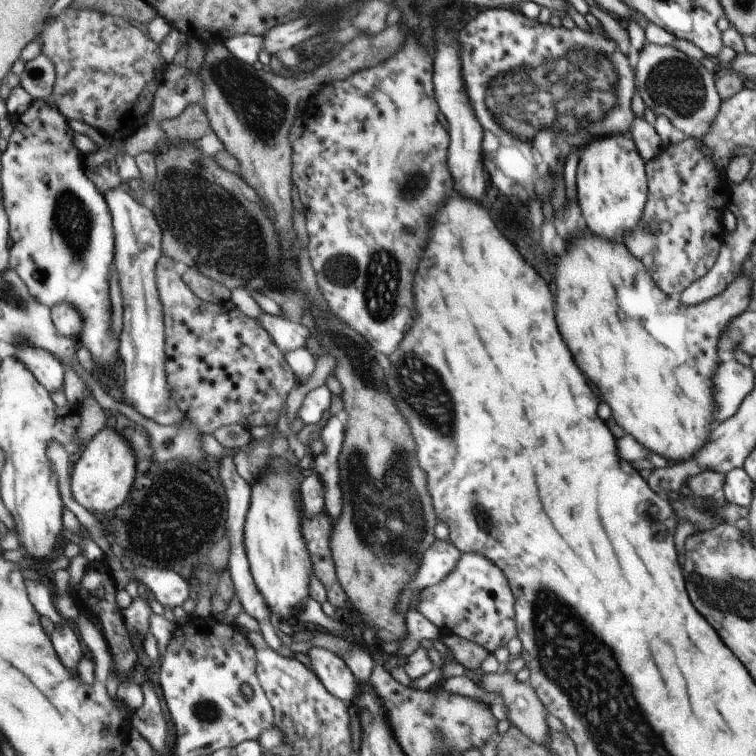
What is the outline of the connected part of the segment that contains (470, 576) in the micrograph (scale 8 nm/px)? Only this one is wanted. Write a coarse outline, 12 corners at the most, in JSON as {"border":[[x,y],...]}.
{"border":[[460,552],[416,610],[488,654],[518,634],[507,580]]}

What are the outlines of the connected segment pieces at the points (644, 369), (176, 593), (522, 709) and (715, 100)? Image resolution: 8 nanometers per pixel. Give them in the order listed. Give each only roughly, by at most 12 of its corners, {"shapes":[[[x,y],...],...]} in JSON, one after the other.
{"shapes":[[[591,234],[557,260],[559,334],[667,462],[716,423],[717,342],[750,281],[695,305]],[[143,568],[136,576],[163,606],[181,607],[192,585],[177,572]],[[483,674],[478,687],[498,693],[506,718],[527,739],[547,746],[546,711],[515,674]],[[645,40],[634,88],[656,117],[701,141],[721,102],[715,75]]]}

